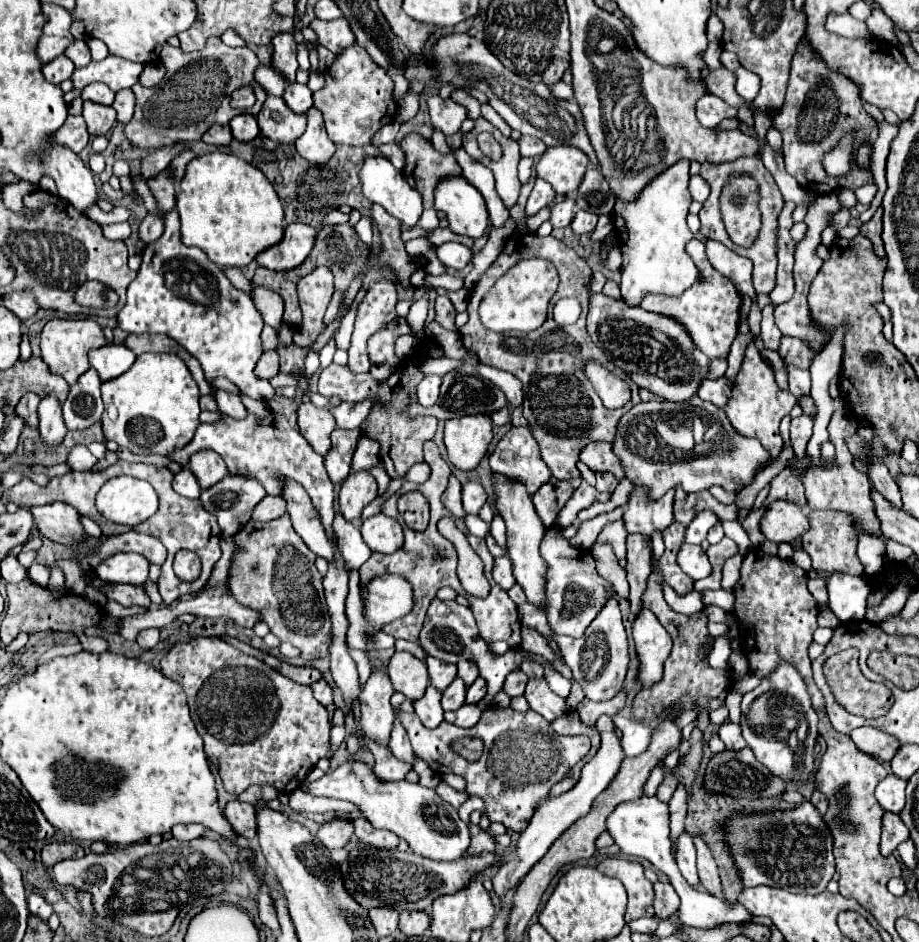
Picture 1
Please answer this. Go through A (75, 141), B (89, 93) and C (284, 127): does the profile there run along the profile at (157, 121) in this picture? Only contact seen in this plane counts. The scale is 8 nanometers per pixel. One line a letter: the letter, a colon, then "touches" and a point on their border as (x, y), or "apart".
A: apart
B: apart
C: touches (261, 106)

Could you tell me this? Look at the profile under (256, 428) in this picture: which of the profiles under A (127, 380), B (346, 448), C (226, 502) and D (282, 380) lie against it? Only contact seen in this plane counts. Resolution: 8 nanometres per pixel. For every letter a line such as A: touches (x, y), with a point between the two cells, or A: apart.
A: touches (188, 443)
B: touches (326, 470)
C: touches (252, 478)
D: apart

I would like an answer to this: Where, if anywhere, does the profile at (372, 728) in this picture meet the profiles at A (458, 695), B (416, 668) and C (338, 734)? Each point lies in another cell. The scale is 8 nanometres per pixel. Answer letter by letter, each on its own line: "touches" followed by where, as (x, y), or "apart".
A: apart
B: touches (389, 680)
C: apart

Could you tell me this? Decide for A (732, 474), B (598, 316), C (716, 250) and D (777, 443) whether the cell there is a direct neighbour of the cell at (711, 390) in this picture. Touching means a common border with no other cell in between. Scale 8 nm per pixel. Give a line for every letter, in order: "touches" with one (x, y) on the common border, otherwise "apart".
A: touches (713, 403)
B: touches (700, 383)
C: apart
D: touches (730, 396)

